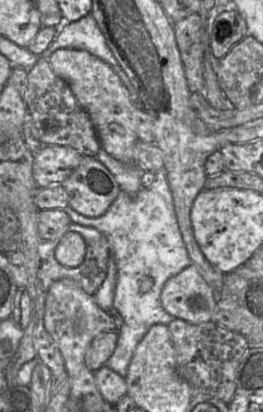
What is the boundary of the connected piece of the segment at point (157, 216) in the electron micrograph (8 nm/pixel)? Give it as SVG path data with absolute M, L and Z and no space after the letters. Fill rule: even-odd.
M165 168L155 173L155 180L149 187L141 188L135 195L119 190L113 203L99 217L86 217L70 206L63 210L72 223L99 230L107 238L110 256L113 255L115 259L117 280L113 306L121 314L124 323L118 332L115 350L105 366L124 378L137 345L150 327L155 324L168 326L176 319L163 309L161 291L169 278L191 264L178 226ZM147 276L154 279L154 285L148 292L141 293L140 281Z

